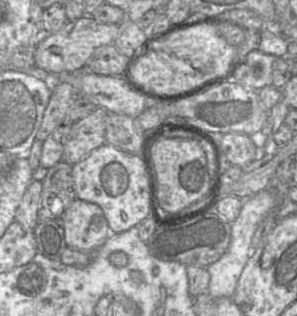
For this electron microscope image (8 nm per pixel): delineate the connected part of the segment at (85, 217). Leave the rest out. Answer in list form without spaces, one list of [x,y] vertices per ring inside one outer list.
[[[76,198],[61,217],[66,245],[82,251],[96,251],[107,241],[110,228],[102,209]]]

